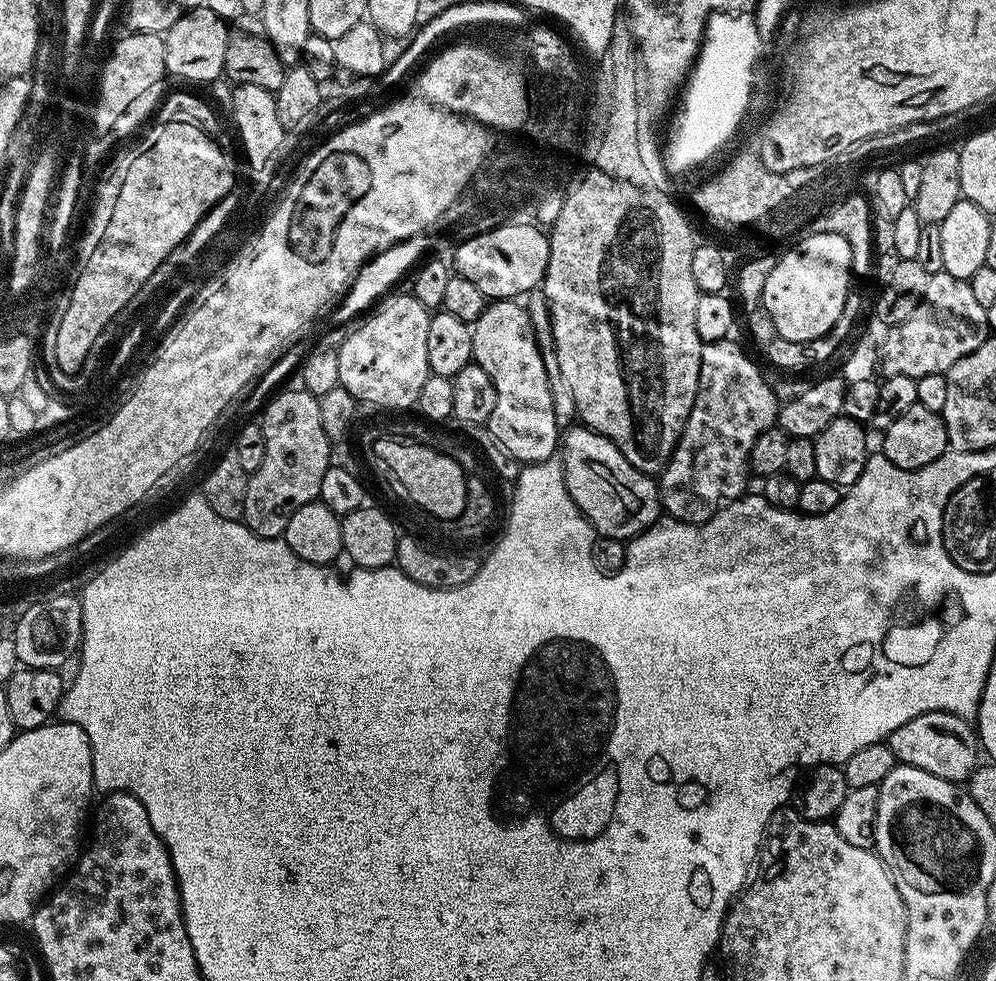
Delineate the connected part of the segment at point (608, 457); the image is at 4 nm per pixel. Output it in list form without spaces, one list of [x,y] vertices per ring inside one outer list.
[[[573,426],[563,433],[561,464],[567,492],[599,537],[627,541],[659,519],[662,505],[657,481],[626,462],[626,454],[594,429]]]

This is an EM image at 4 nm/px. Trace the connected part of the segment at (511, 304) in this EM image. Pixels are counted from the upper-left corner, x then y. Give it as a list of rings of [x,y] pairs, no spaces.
[[[515,299],[485,303],[471,330],[474,342],[472,359],[486,370],[486,374],[490,374],[490,382],[494,382],[496,391],[494,414],[490,414],[487,431],[521,465],[553,459],[562,432],[556,422],[546,366],[538,350],[536,331],[528,317],[527,307]]]

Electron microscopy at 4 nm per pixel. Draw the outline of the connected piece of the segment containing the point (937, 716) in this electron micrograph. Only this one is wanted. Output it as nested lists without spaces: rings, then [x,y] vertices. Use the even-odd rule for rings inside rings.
[[[936,711],[912,718],[888,736],[886,742],[894,750],[897,763],[915,766],[944,781],[965,783],[978,766],[980,748],[971,723],[949,712]]]

